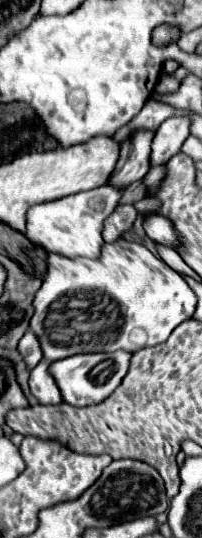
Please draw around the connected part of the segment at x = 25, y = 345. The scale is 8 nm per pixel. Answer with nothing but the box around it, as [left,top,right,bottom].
[19,330,43,370]

